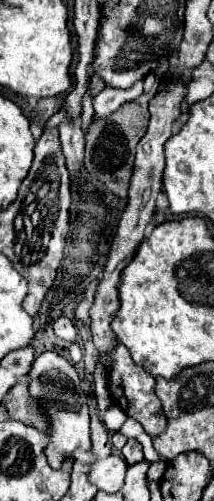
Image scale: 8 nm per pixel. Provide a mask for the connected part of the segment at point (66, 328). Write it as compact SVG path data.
M60 316L53 321L51 326L56 336L69 342L75 341L76 326L69 318Z

